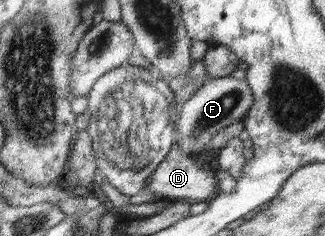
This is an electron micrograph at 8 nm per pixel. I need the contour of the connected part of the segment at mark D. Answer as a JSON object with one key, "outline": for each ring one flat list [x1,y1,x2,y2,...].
{"outline":[[176,120,174,130,174,143,163,162,159,164,157,170,153,172,151,177,147,179,147,190,160,198,168,198,169,200,187,199,188,201,211,202,220,192,218,187,218,178,215,172,205,170,195,160,194,156,184,153,184,150,177,142,177,134,179,134,178,123]]}

